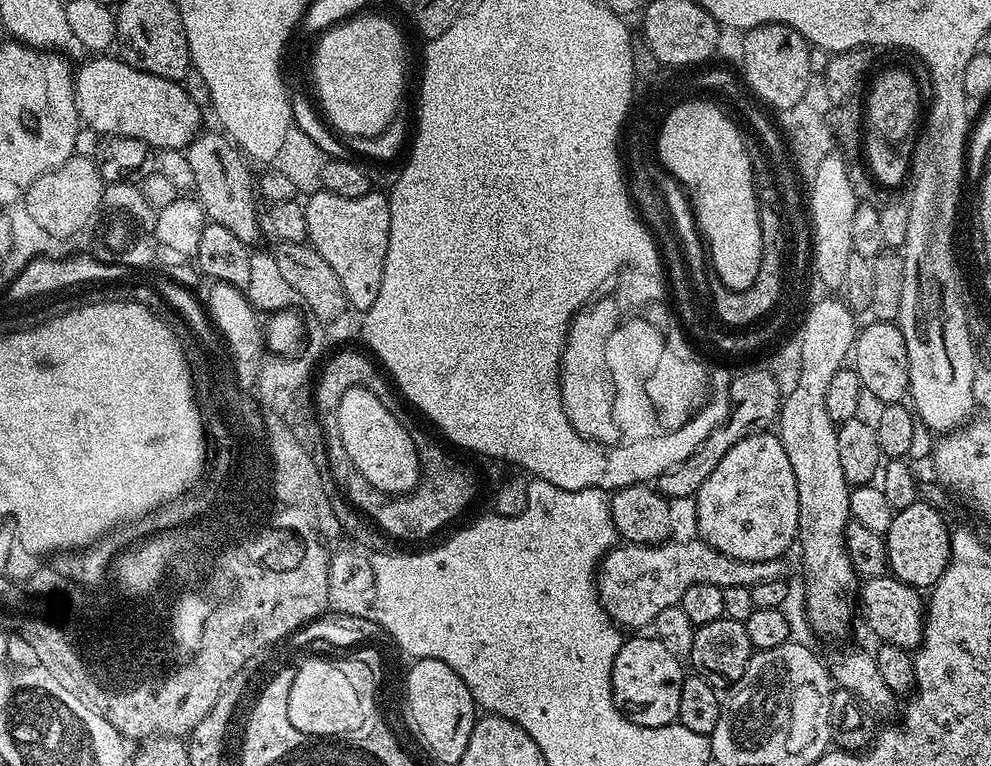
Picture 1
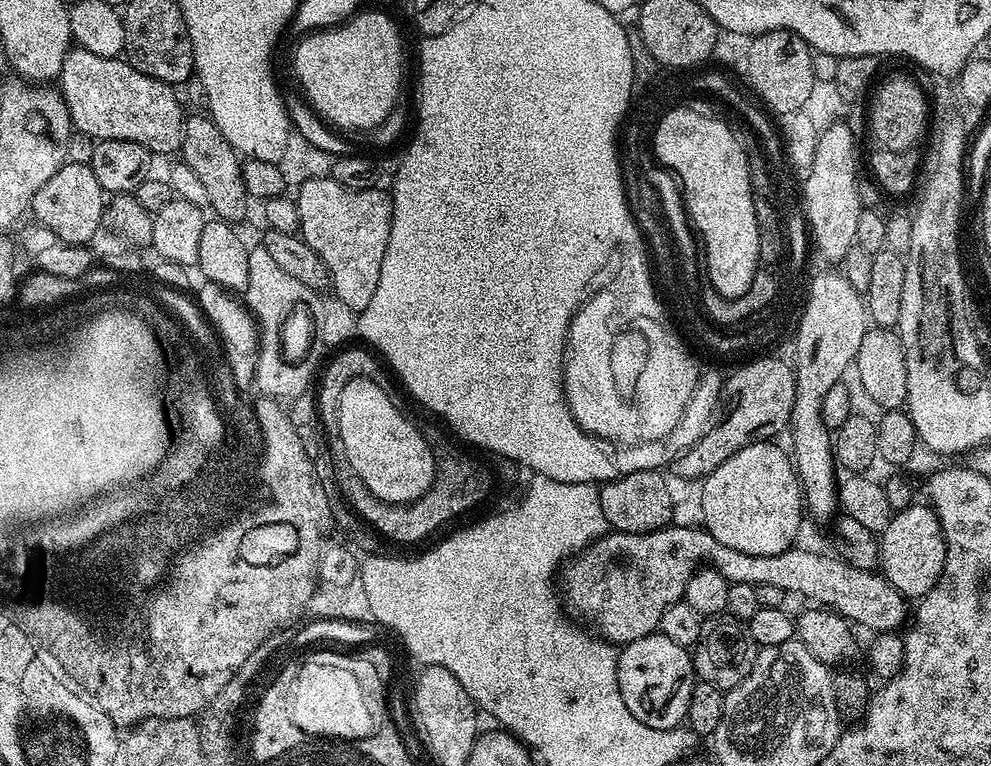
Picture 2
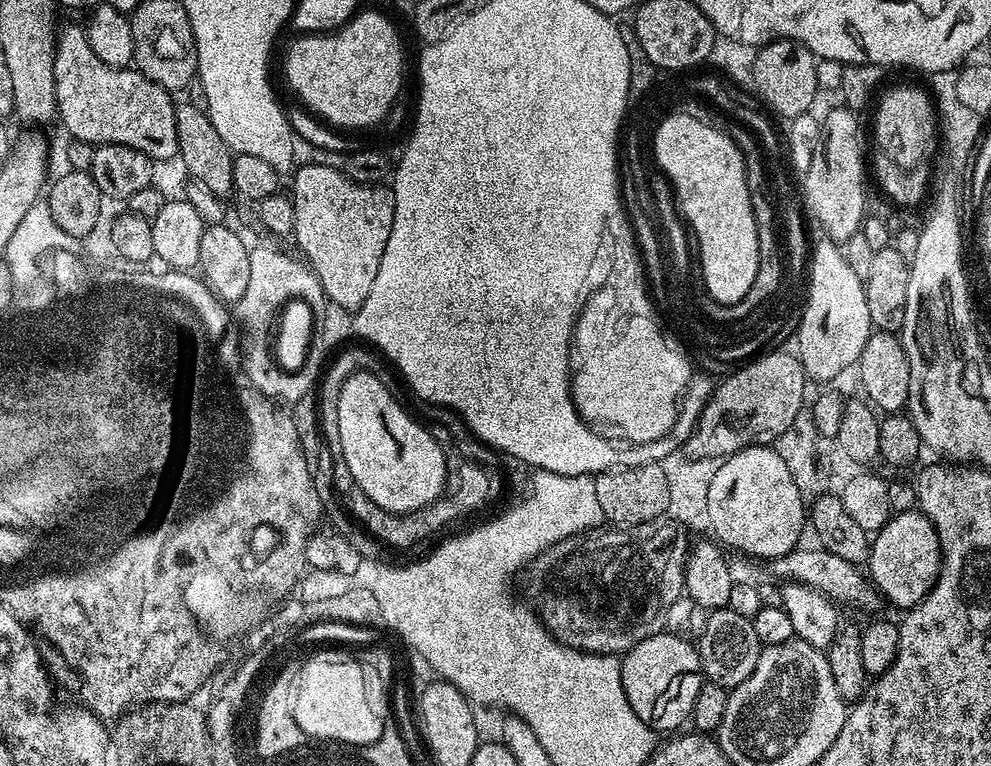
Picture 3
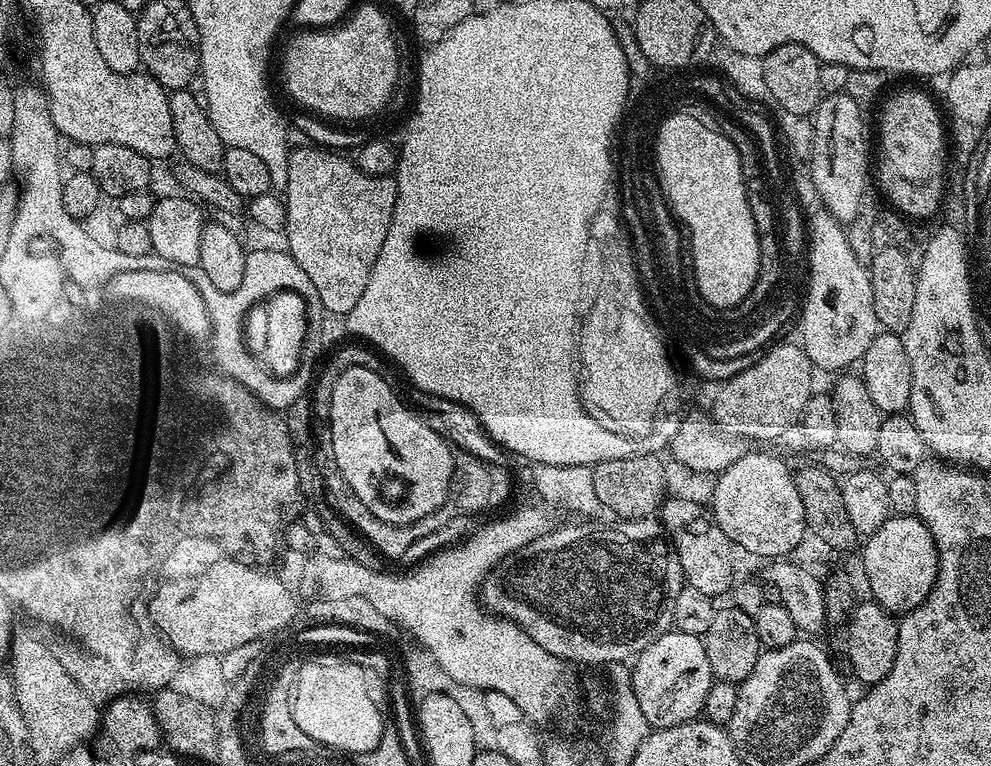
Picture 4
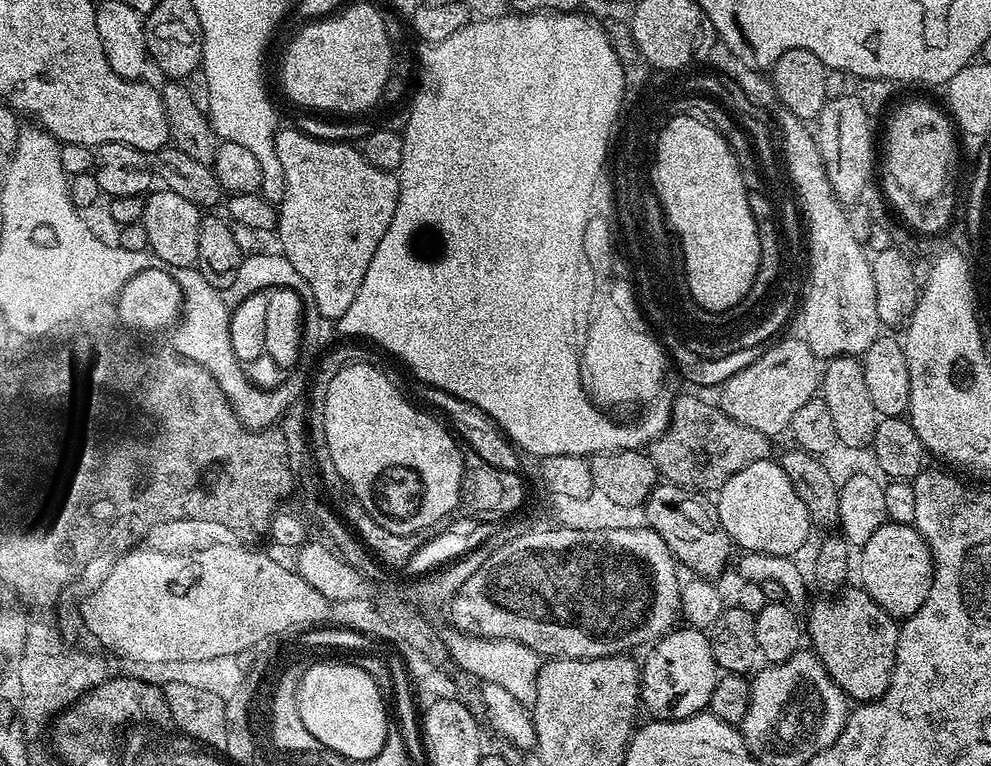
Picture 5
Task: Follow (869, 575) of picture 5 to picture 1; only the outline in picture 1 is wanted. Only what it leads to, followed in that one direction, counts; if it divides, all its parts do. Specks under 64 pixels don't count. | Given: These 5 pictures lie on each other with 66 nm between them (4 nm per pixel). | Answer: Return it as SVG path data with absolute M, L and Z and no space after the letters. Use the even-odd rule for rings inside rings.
M917 502L899 509L892 517L886 539L891 575L917 590L928 590L938 583L952 557L950 524L932 504Z

